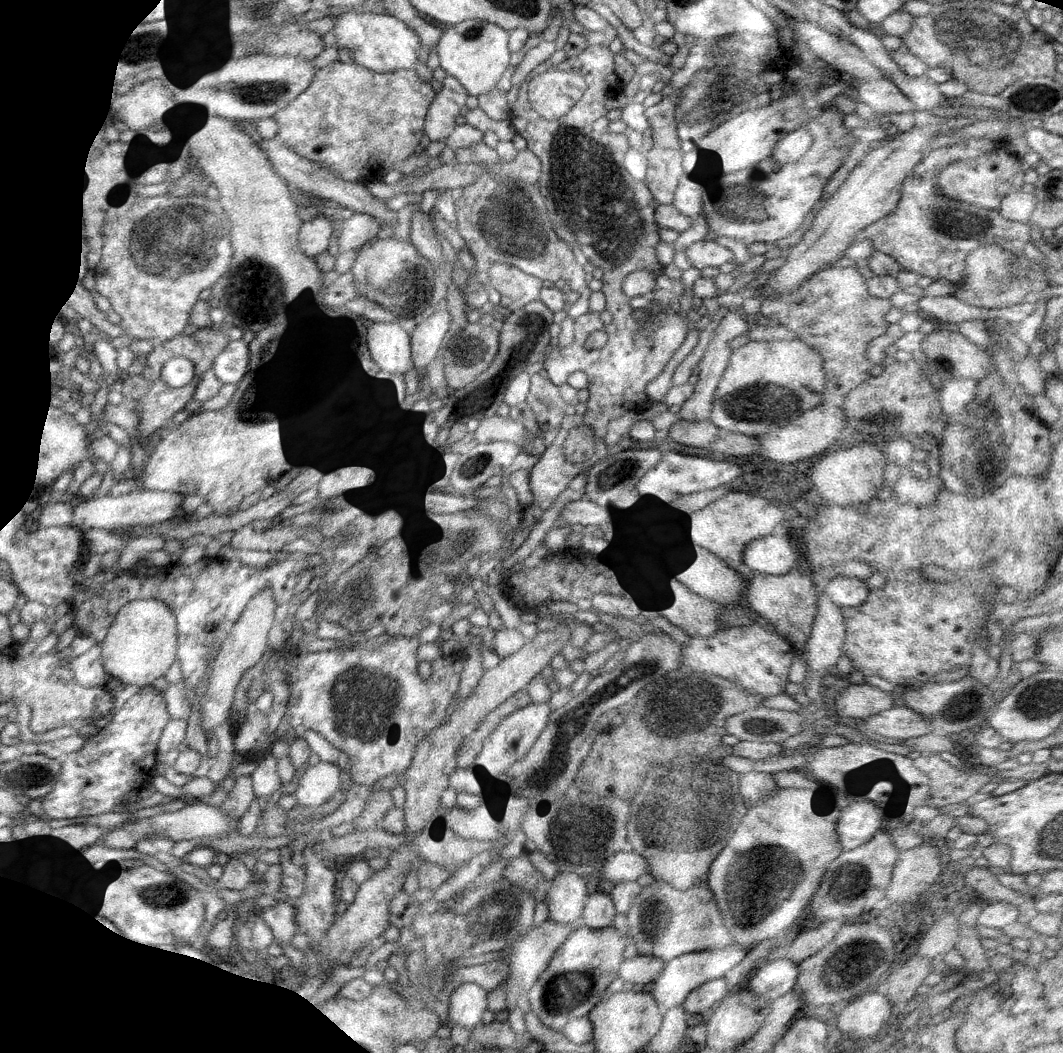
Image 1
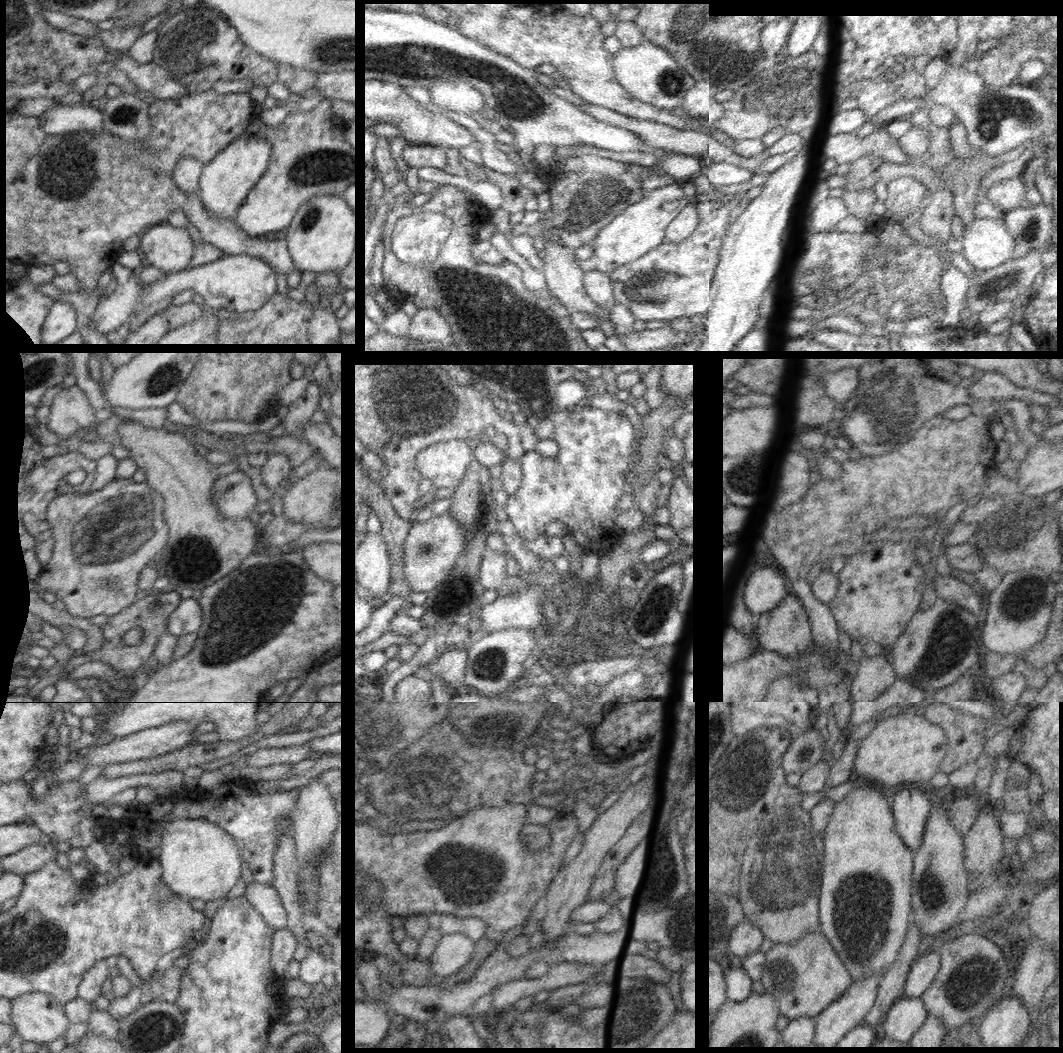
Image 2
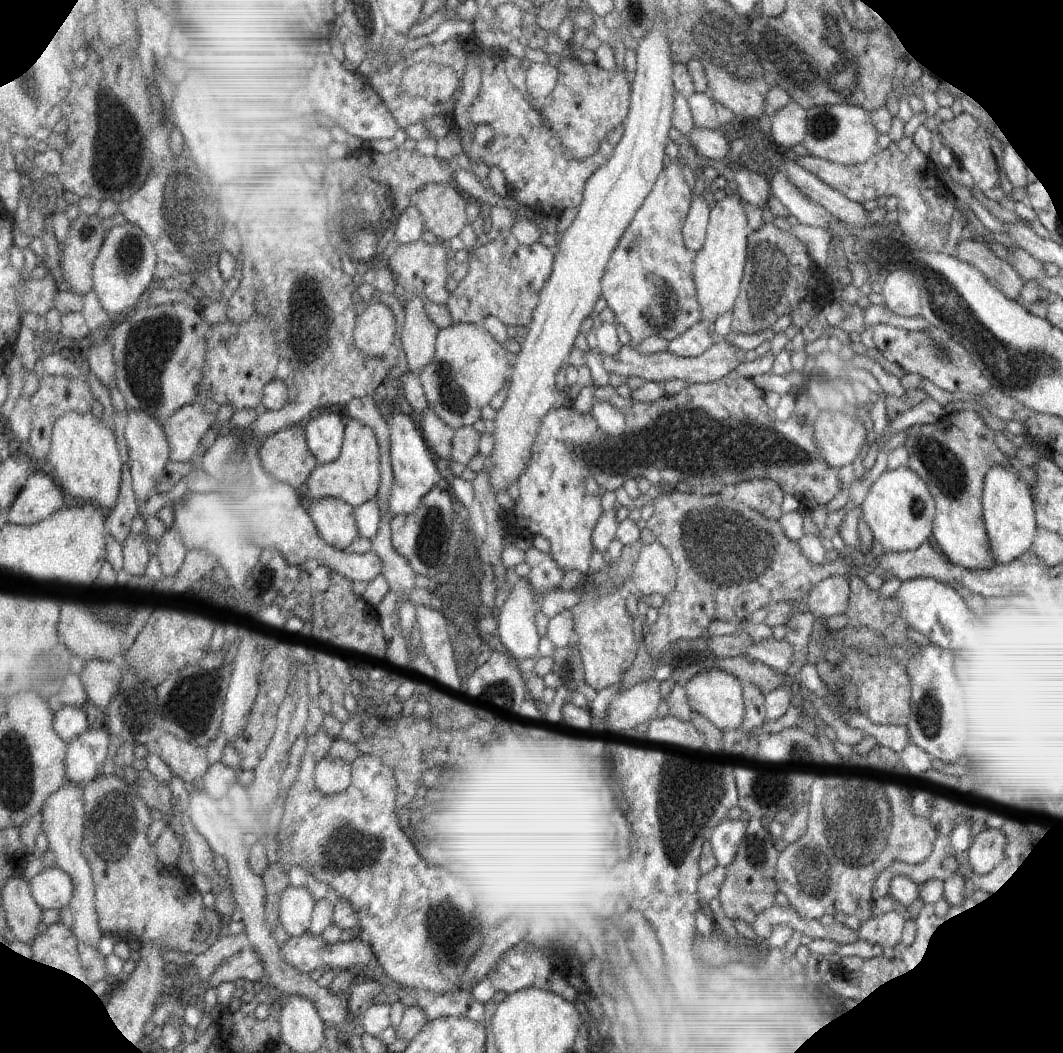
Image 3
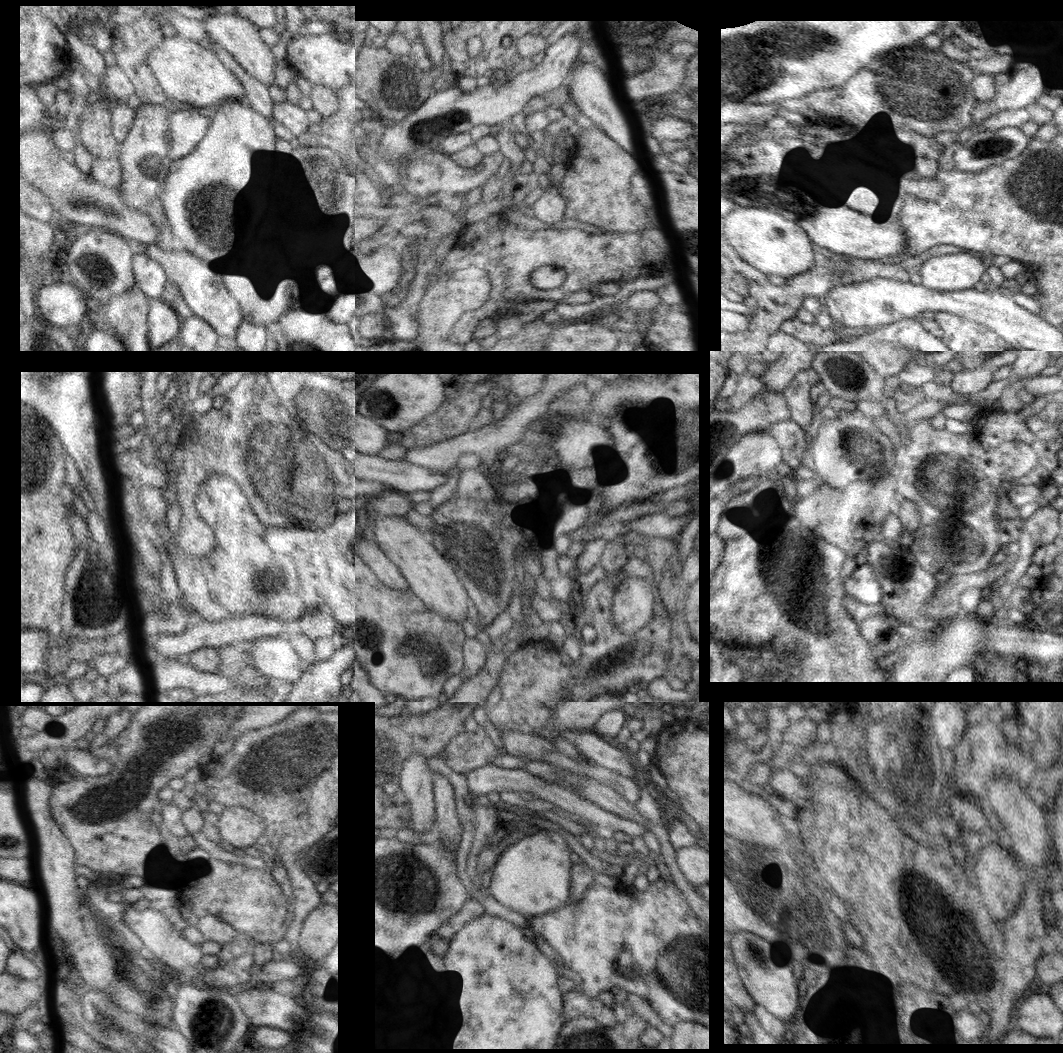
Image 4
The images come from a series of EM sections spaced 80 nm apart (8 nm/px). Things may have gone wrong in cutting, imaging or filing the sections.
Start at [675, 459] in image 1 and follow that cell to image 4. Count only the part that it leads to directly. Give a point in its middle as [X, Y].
[22, 907]

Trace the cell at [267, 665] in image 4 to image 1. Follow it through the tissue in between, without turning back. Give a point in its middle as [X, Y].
[315, 785]

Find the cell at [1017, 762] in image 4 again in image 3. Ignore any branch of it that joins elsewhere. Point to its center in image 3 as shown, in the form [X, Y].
[422, 269]

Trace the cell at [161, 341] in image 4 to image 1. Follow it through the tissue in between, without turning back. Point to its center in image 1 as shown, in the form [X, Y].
[772, 979]

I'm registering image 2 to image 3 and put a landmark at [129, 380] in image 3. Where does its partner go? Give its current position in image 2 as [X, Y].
[940, 679]

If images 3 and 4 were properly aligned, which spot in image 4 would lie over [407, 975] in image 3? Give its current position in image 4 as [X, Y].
[403, 939]

